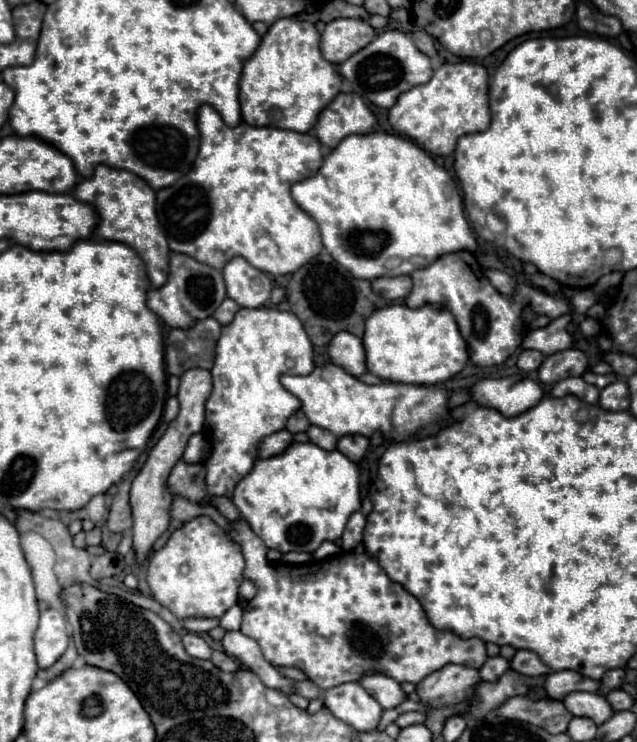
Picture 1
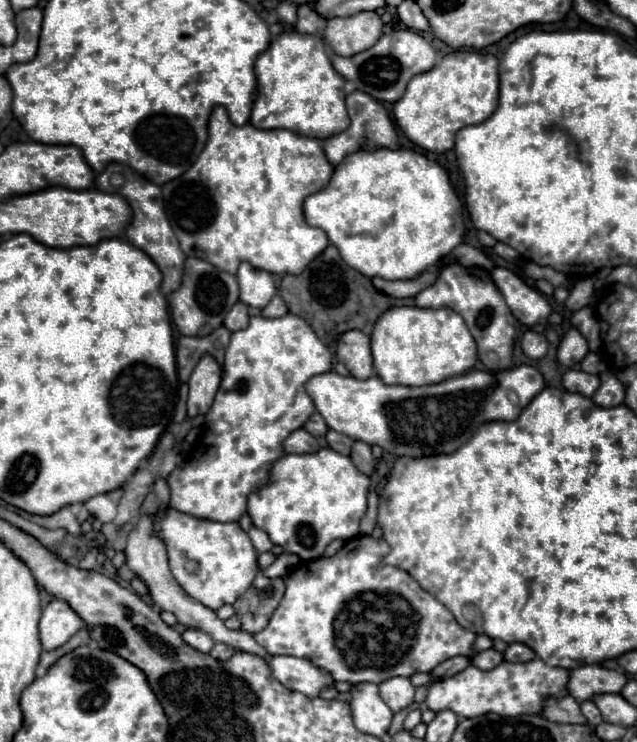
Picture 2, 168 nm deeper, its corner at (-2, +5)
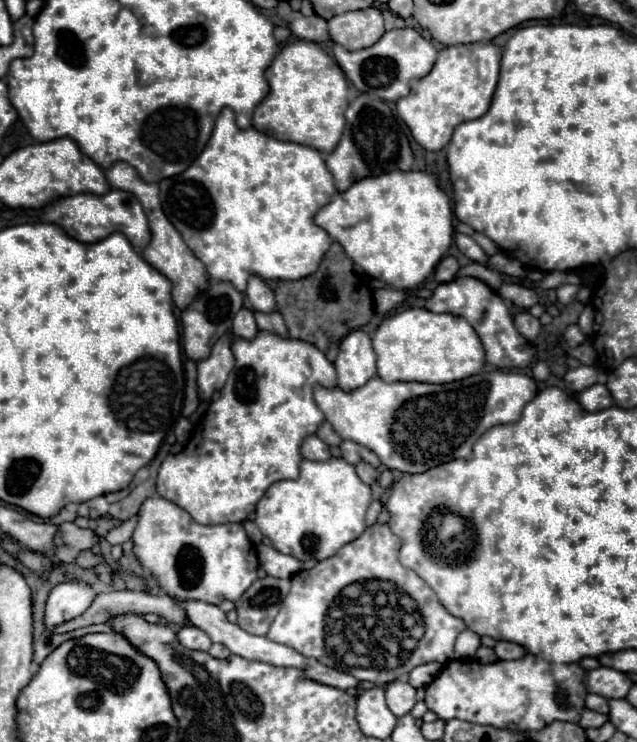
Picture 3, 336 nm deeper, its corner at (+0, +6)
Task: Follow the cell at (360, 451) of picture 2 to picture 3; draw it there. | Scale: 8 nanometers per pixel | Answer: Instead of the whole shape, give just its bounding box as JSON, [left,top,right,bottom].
[355,462,379,484]

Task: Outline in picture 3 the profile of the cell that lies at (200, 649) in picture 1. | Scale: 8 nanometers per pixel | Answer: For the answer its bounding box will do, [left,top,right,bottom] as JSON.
[177,626,213,652]

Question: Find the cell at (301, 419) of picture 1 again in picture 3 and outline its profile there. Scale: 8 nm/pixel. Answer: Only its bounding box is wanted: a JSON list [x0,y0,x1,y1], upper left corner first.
[317,420,341,446]

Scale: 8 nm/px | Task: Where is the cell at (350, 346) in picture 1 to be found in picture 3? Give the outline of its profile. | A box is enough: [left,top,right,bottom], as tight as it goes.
[335,330,375,390]

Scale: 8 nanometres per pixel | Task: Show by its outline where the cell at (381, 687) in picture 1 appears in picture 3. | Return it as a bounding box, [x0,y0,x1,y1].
[385,680,415,718]

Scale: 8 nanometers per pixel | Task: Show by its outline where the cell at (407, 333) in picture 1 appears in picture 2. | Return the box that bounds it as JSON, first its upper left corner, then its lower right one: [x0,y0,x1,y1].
[371,307,477,385]

